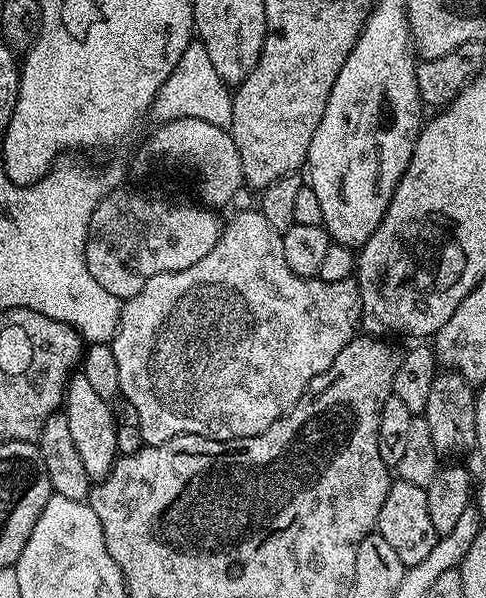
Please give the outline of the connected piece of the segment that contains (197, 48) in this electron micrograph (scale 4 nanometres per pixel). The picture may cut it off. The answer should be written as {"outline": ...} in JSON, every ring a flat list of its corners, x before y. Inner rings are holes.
{"outline":[[200,39,190,41,175,71,171,71,163,87,159,87,159,91,153,97,151,117,154,117,154,122,157,123,175,119,203,119,207,123,215,123,215,127,220,129,229,129,232,126,233,93,230,86,219,79,219,74,207,55,207,47]]}

